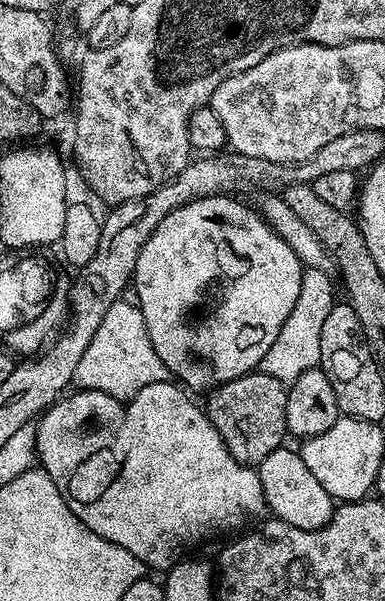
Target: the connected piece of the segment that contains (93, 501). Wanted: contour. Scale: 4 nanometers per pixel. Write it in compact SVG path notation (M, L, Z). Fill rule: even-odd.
M166 380L159 384L147 384L147 388L143 388L135 397L126 402L107 396L98 390L77 390L54 402L41 415L35 426L37 431L36 461L39 463L40 469L45 470L47 476L51 476L51 480L55 480L59 492L69 502L71 512L75 516L79 516L79 520L83 524L87 524L87 528L91 528L91 532L95 532L95 536L103 536L103 540L111 540L115 544L119 544L119 548L127 548L127 552L131 552L139 561L145 563L150 571L168 572L172 570L178 562L182 561L183 556L188 555L185 553L192 546L199 545L204 538L222 537L221 539L224 539L226 536L236 535L238 532L244 531L250 524L256 523L262 517L260 514L264 515L267 510L260 473L254 467L241 465L235 460L235 456L231 456L231 452L225 447L225 441L219 436L219 432L215 432L209 415L200 405L196 406L188 396L190 397L173 380Z

